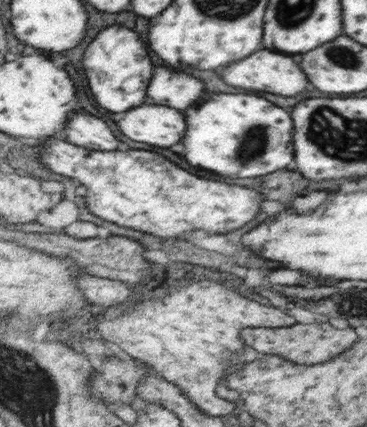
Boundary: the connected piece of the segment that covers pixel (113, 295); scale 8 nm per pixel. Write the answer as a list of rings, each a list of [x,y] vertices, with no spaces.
[[[89,274],[89,276],[77,278],[76,283],[84,291],[88,302],[99,306],[101,311],[121,302],[129,303],[127,298],[133,294],[133,291],[129,289],[130,285],[117,281],[113,276],[99,278],[95,274]]]

